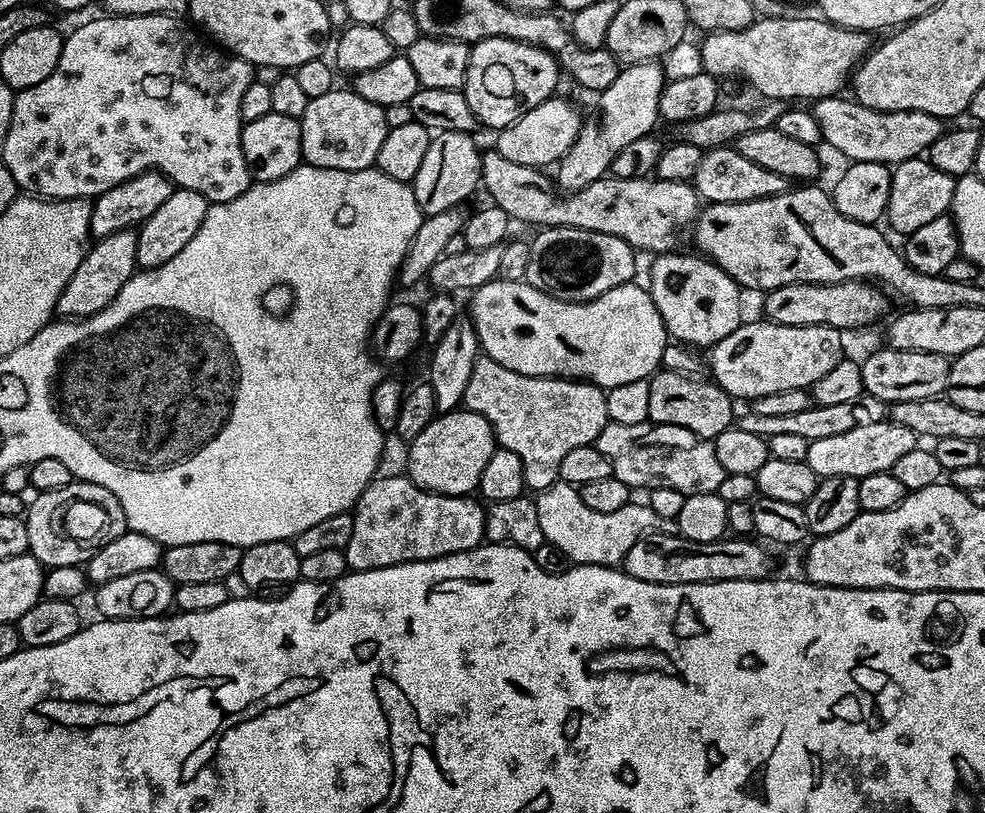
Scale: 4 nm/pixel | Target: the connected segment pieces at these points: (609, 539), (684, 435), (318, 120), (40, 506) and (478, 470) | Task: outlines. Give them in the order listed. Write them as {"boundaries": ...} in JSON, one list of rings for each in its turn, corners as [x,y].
{"boundaries":[[[[557,482],[535,497],[538,510],[538,523],[542,526],[542,534],[547,543],[554,545],[573,565],[602,564],[619,565],[626,558],[626,550],[638,542],[638,538],[649,532],[667,532],[670,522],[666,518],[656,518],[654,510],[647,502],[629,502],[622,510],[614,510],[611,514],[601,514],[598,510],[590,510],[586,502],[582,502],[579,491],[571,484]]],[[[609,422],[602,434],[598,434],[595,445],[610,458],[613,476],[626,482],[632,490],[669,488],[678,490],[684,497],[710,494],[720,491],[726,475],[722,462],[718,462],[718,456],[714,454],[712,441],[690,434],[690,430],[682,430],[682,426],[651,422],[622,426]]],[[[339,88],[322,94],[322,98],[308,101],[306,110],[299,119],[302,130],[302,160],[303,163],[330,170],[346,170],[347,172],[366,170],[375,165],[378,150],[382,150],[382,142],[389,129],[386,114],[382,105],[366,102],[366,98],[362,98],[354,90],[348,89],[347,92],[346,89]]],[[[73,482],[62,490],[42,492],[35,498],[37,500],[33,504],[31,501],[26,508],[28,552],[38,563],[43,564],[45,569],[74,566],[75,564],[87,565],[90,557],[98,554],[98,550],[102,550],[102,546],[106,546],[106,542],[114,542],[114,538],[118,538],[126,531],[124,511],[120,500],[114,498],[114,494],[110,490],[97,484]]],[[[467,410],[441,412],[436,415],[407,445],[408,469],[406,475],[428,492],[437,492],[443,496],[467,496],[475,493],[480,486],[482,470],[490,462],[490,454],[497,450],[496,436],[492,433],[490,422],[482,414]]]]}

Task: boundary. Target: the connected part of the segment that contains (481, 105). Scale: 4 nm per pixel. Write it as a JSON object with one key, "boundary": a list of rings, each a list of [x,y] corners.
{"boundary":[[[486,38],[471,45],[463,93],[477,121],[493,130],[508,128],[534,106],[557,95],[556,83],[562,80],[562,69],[543,48],[510,38]]]}

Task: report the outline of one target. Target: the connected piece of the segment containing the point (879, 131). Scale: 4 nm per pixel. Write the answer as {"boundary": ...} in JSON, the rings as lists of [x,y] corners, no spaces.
{"boundary":[[[843,95],[827,96],[815,101],[814,115],[820,127],[820,139],[829,144],[836,152],[848,156],[849,161],[882,162],[889,166],[901,164],[904,160],[915,160],[927,153],[930,142],[938,138],[942,131],[941,117],[921,112],[875,112],[866,106],[856,103],[855,99],[843,100]]]}

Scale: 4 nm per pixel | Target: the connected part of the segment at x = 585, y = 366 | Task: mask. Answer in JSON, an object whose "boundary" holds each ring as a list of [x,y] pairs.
{"boundary":[[[493,282],[484,284],[479,290],[471,293],[472,312],[470,311],[470,319],[474,330],[478,336],[483,355],[494,358],[494,362],[498,362],[502,366],[508,367],[515,372],[521,372],[527,376],[555,376],[557,378],[571,378],[574,380],[583,380],[597,384],[598,387],[605,390],[614,386],[622,386],[625,382],[631,380],[648,380],[661,367],[664,359],[664,349],[670,343],[668,332],[664,329],[662,318],[658,314],[658,310],[652,301],[652,295],[647,290],[642,290],[636,285],[636,282],[629,282],[618,286],[615,292],[607,292],[593,300],[587,300],[584,304],[570,306],[566,300],[558,300],[555,298],[546,298],[545,293],[538,292],[534,286],[530,286],[526,282]]]}

